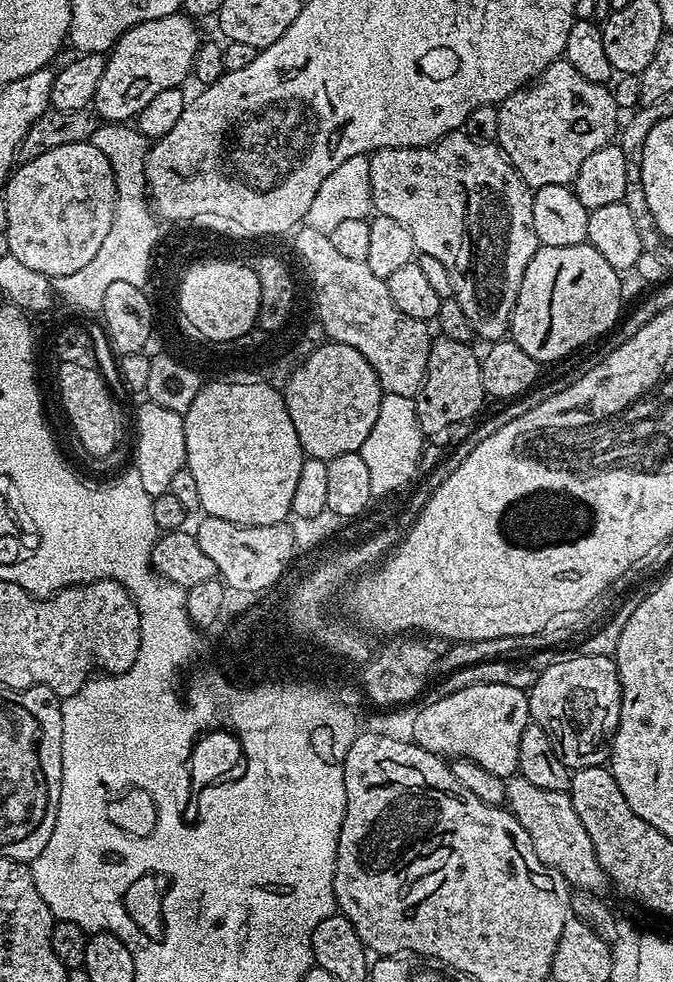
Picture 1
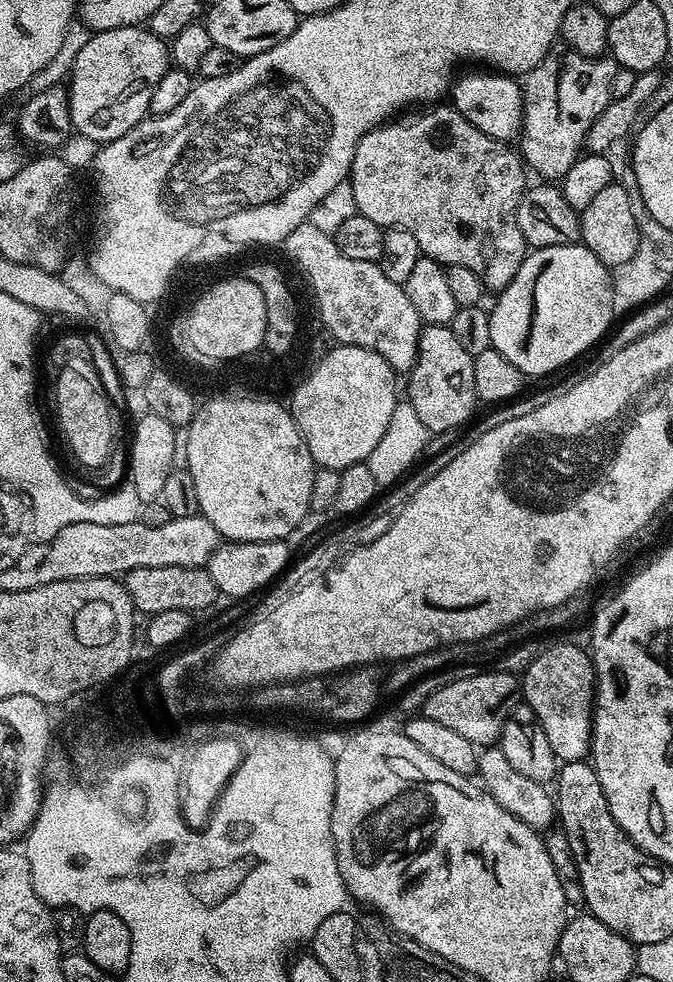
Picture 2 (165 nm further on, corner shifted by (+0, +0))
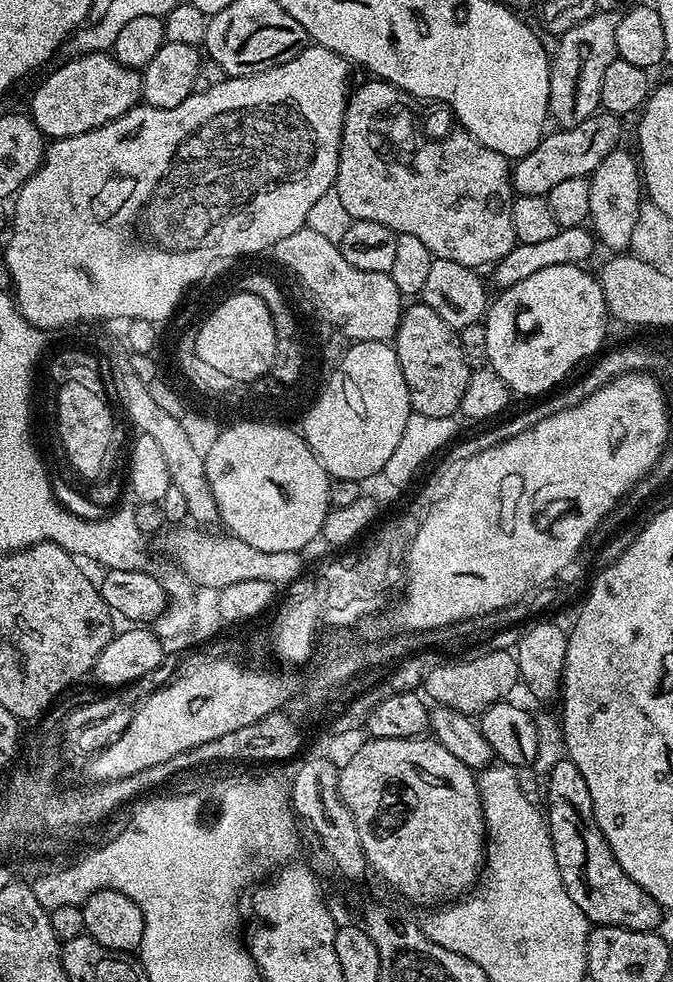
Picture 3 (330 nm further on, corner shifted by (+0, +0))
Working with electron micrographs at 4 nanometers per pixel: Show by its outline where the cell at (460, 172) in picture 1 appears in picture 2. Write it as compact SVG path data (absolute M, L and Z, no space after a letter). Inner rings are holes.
M440 106L429 107L432 108L429 112L422 113L417 120L412 120L409 124L392 124L393 122L388 122L383 126L377 126L358 142L358 146L354 150L354 162L350 173L350 183L354 190L357 213L370 218L370 222L378 222L385 230L401 228L407 232L412 232L414 238L418 238L418 246L423 255L429 256L431 260L436 260L439 264L445 266L464 266L467 270L472 270L481 279L485 289L499 290L505 288L514 278L514 274L518 274L518 266L522 266L526 255L522 230L518 230L518 222L516 221L518 202L526 191L526 183L524 184L526 165L513 149L513 153L508 149L511 147L505 141L495 140L486 134L482 134L482 130L478 130L478 126L466 122L466 118L462 118L462 114L456 111L455 108L451 106L445 106L445 108L436 107Z

